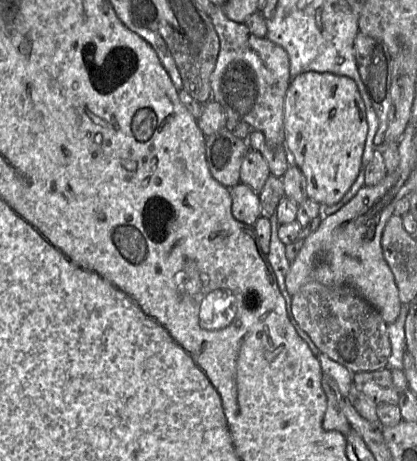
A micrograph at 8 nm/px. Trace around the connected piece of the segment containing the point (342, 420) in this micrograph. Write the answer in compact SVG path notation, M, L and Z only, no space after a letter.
M322 373L321 385L327 399L322 426L325 430L336 430L345 437L350 432L351 426L344 414L344 399L335 380L327 374Z

